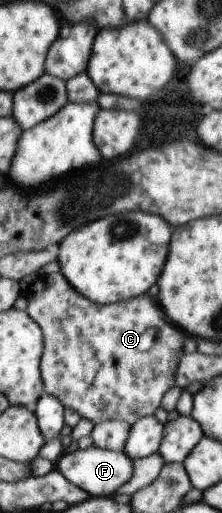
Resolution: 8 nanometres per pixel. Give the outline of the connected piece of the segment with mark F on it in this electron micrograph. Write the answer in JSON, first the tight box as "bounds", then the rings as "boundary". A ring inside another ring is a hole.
{"bounds":[55,445,134,497],"boundary":[[[93,445],[84,450],[76,449],[74,452],[64,453],[55,467],[65,479],[90,496],[114,497],[116,491],[124,486],[124,483],[128,483],[128,479],[132,479],[134,460],[124,452],[105,450]]]}

